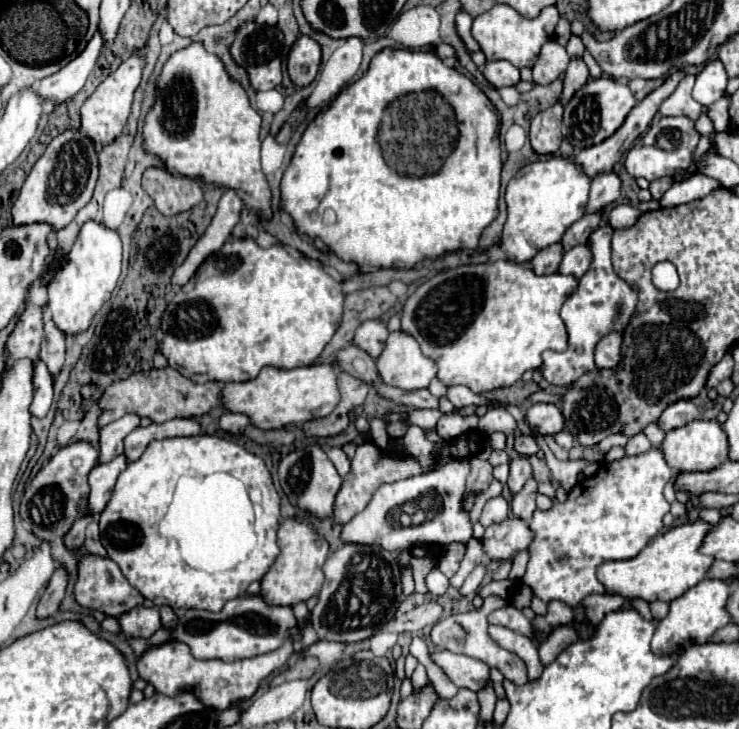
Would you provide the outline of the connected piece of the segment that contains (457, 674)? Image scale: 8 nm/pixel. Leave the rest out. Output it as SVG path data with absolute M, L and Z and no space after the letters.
M436 650L430 654L430 658L446 672L446 676L458 688L470 688L478 692L478 688L482 688L482 684L490 676L488 664L482 664L482 660L474 660L470 656L458 656L448 650Z

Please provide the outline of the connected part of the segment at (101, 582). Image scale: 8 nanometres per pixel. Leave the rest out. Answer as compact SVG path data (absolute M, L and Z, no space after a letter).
M86 554L78 560L78 580L74 586L74 598L80 606L104 612L106 616L120 616L144 602L142 594L134 586L130 586L130 582L122 576L114 560L104 556L94 556L94 554Z

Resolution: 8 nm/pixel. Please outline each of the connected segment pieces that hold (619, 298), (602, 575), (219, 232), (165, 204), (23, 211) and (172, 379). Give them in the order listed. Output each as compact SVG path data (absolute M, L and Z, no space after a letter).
M600 226L588 238L588 246L592 246L590 270L578 280L578 288L566 298L566 302L560 310L560 316L568 330L568 348L564 352L546 350L542 354L540 370L542 370L542 376L550 384L568 386L574 380L578 380L578 376L594 370L596 368L594 366L594 348L596 348L598 340L610 330L622 332L634 314L638 294L634 292L634 288L630 288L630 284L626 284L622 278L618 278L618 274L612 270L612 262L610 262L612 234L614 234L614 230L610 226Z
M696 520L694 524L686 522L682 526L674 526L664 534L658 534L654 542L650 542L636 558L622 562L602 562L596 568L596 576L602 582L606 594L612 596L616 594L624 598L624 606L620 606L620 610L632 608L630 602L634 598L642 598L646 602L654 602L654 600L672 602L678 596L682 596L686 590L690 590L694 584L704 580L706 568L710 568L714 558L700 554L698 548L710 528L712 524L702 520Z
M226 190L218 202L218 210L216 210L216 216L212 218L210 226L200 236L196 246L190 250L188 258L174 270L172 284L184 286L194 276L198 266L230 238L232 228L236 226L242 208L244 208L244 204L238 198L238 194L234 190Z
M148 168L142 178L142 188L164 216L186 212L202 200L198 180L168 172L164 168Z
M66 130L62 134L58 134L46 148L46 152L40 156L40 160L34 164L32 172L28 174L20 196L16 198L14 206L12 206L12 218L16 226L22 224L48 224L52 226L52 232L58 232L62 228L66 228L74 216L78 214L80 208L84 208L94 192L98 180L98 154L94 152L94 144L92 140L86 140L86 134L80 130Z
M170 366L164 370L152 368L148 372L136 372L134 376L126 380L118 380L104 390L104 394L98 400L98 406L100 406L98 426L106 426L108 422L114 422L126 414L150 418L152 422L166 422L172 418L196 418L196 416L208 414L210 408L216 406L218 402L220 402L218 382L196 384Z

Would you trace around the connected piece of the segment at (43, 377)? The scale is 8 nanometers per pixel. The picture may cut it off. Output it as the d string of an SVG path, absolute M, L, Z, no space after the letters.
M38 362L36 372L34 372L34 400L30 406L32 416L44 418L50 410L50 404L52 404L52 376L46 364Z

